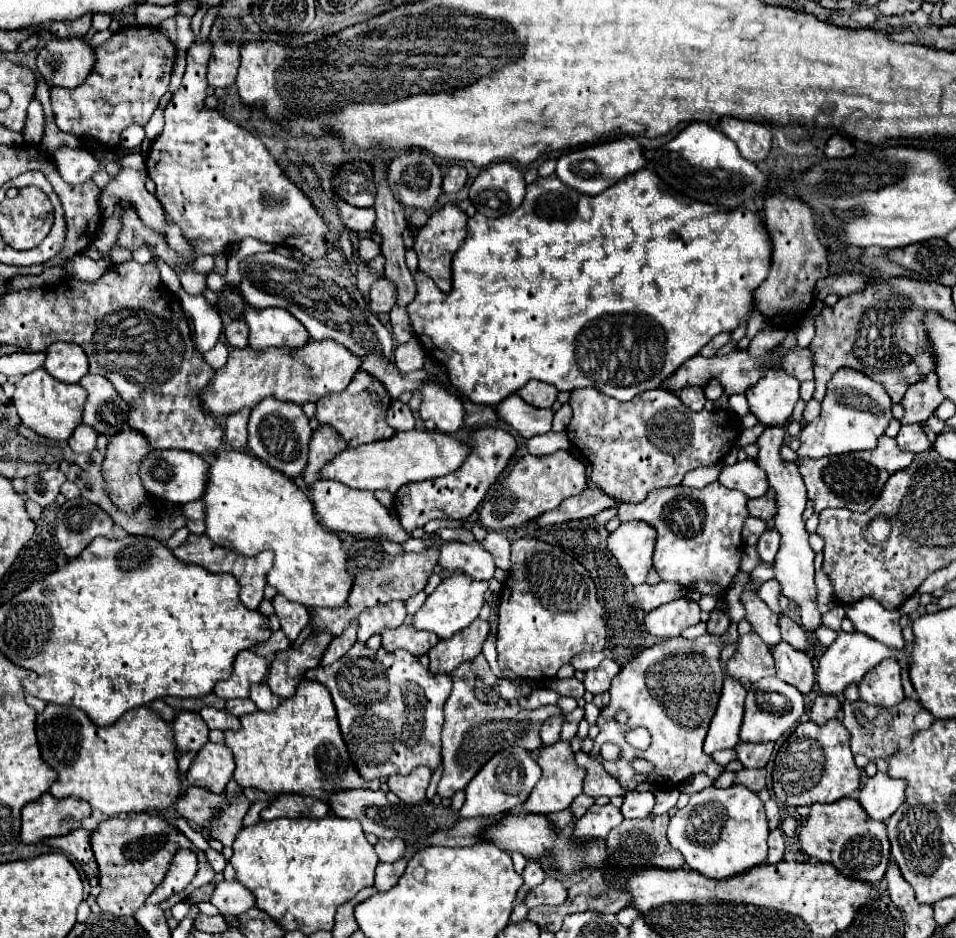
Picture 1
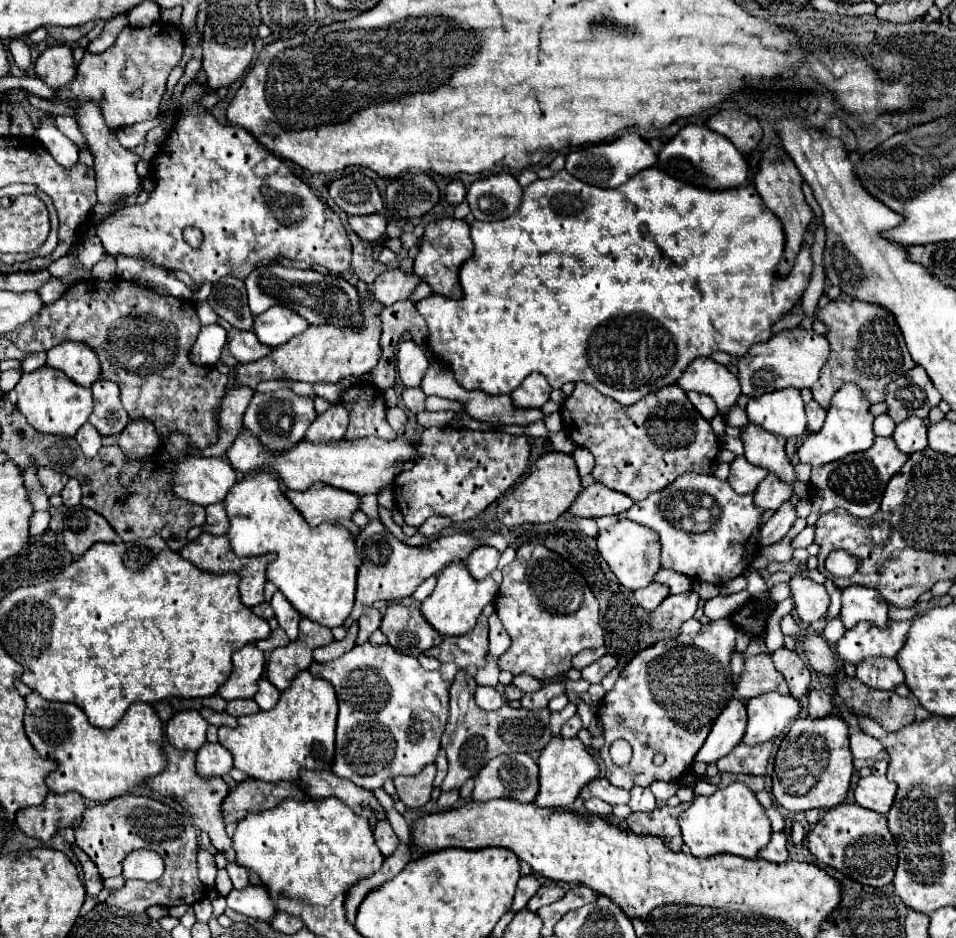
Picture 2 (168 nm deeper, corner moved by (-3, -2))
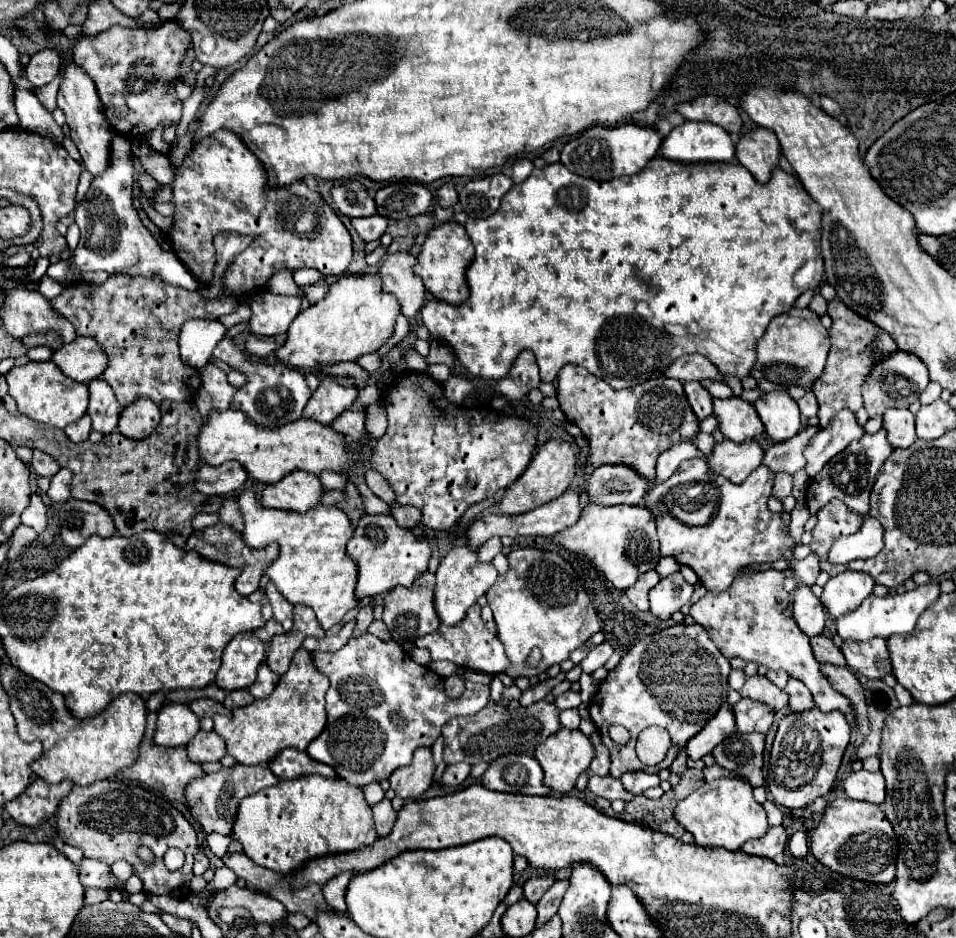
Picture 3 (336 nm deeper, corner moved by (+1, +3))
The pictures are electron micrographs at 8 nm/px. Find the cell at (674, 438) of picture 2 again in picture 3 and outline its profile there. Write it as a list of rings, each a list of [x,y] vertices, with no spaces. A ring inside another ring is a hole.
[[[565,365],[557,377],[557,399],[567,421],[581,427],[583,435],[591,441],[593,467],[623,463],[635,467],[645,479],[647,489],[655,481],[657,457],[675,443],[689,441],[699,431],[699,419],[691,411],[683,393],[681,381],[651,379],[633,389],[611,389],[603,379],[587,373],[581,365]]]

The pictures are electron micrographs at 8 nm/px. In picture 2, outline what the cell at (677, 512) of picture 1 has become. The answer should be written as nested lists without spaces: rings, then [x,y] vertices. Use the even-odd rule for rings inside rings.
[[[683,474],[667,488],[653,492],[649,498],[635,502],[623,516],[637,524],[643,524],[655,530],[661,538],[661,566],[681,572],[691,580],[723,584],[741,576],[749,566],[749,554],[759,550],[759,518],[763,510],[753,504],[751,494],[735,494],[725,480],[719,480],[711,474]],[[687,494],[709,494],[719,508],[717,520],[707,524],[695,524],[689,520],[679,520],[675,524],[675,500],[687,500]],[[663,496],[663,504],[661,504]],[[685,522],[685,524],[683,524]],[[679,526],[679,528],[675,528]]]

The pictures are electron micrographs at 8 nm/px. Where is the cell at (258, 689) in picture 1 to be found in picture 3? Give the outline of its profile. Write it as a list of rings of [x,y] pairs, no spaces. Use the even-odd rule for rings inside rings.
[[[261,663],[259,669],[257,669],[257,679],[255,679],[255,683],[249,687],[249,693],[251,693],[255,699],[267,697],[267,695],[275,689],[275,683],[277,683],[277,681],[279,681],[279,675],[273,673],[265,663]]]

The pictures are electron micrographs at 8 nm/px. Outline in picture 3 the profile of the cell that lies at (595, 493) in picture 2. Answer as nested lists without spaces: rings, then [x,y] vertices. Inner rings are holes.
[[[601,465],[591,473],[587,493],[601,505],[641,505],[647,481],[627,465]]]

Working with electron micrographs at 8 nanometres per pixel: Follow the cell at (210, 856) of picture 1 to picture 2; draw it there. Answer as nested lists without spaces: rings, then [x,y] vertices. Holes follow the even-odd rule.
[[[199,850],[197,866],[199,866],[199,878],[201,878],[203,886],[207,886],[211,890],[211,886],[215,882],[215,874],[217,874],[217,864],[215,864],[213,854],[209,850]]]

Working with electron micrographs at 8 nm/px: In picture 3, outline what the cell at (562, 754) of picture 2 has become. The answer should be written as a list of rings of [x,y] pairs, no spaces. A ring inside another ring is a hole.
[[[561,727],[557,733],[547,737],[547,741],[535,749],[535,759],[545,771],[545,785],[561,795],[569,793],[575,787],[577,777],[589,767],[593,755],[595,755],[595,749],[591,739],[585,737],[579,729],[567,729],[567,727]]]

